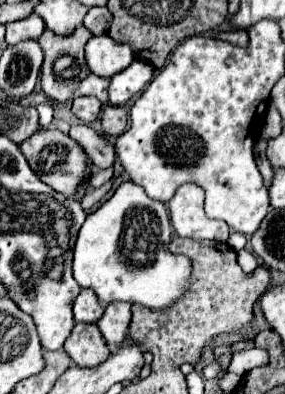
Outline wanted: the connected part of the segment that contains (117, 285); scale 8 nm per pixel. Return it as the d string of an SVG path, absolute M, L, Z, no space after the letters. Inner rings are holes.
M124 181L100 209L86 217L74 247L74 279L80 287L92 289L98 295L98 299L106 305L112 301L128 301L140 303L152 311L166 311L188 293L192 279L192 261L186 255L174 255L168 249L170 237L172 223L166 203L150 199L142 187L138 187L132 181ZM132 209L152 211L160 221L160 239L154 263L150 265L130 267L126 259L120 255L120 235L124 231L124 219Z

